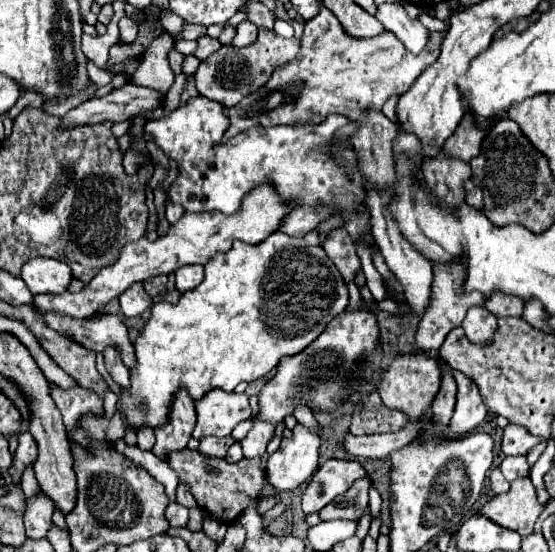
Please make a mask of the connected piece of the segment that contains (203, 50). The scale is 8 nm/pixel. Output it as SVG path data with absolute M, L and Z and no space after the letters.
M201 36L199 40L197 40L197 48L195 48L195 56L197 56L197 60L205 60L205 58L209 58L217 48L221 48L221 44L219 44L219 40L215 40L215 38L209 38L209 36Z

